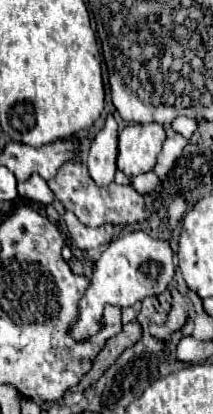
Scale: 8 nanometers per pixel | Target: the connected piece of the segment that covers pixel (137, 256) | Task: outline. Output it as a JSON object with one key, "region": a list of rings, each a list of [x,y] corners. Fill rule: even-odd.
{"region":[[[144,231],[126,233],[112,243],[108,243],[94,265],[94,273],[90,279],[90,287],[86,289],[80,301],[80,317],[72,327],[72,335],[76,339],[88,339],[98,331],[98,321],[102,319],[104,305],[130,307],[144,297],[160,295],[174,277],[174,251],[168,239],[154,239]]]}

